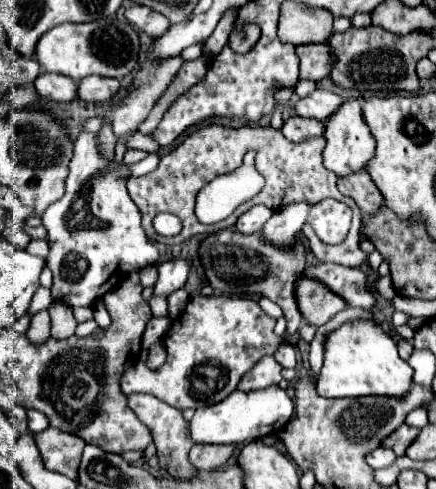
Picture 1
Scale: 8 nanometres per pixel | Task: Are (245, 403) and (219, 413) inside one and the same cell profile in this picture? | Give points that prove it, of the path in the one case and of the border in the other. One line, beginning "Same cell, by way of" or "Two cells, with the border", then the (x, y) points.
Same cell, by way of (232, 411)

